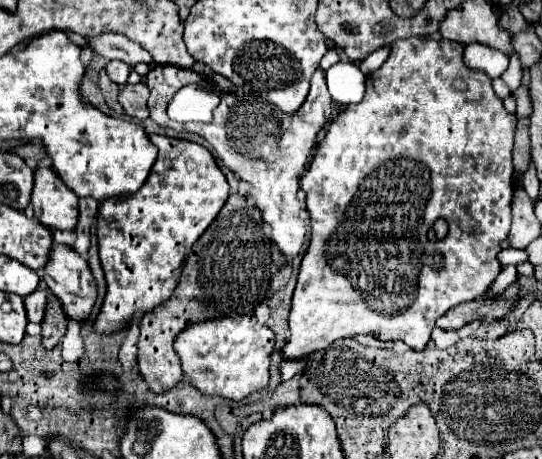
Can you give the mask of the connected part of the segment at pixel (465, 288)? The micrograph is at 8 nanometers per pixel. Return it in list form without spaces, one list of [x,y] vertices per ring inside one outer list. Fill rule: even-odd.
[[[410,37],[400,39],[392,43],[390,55],[384,61],[384,65],[368,75],[366,79],[366,93],[364,99],[356,105],[348,105],[334,123],[330,123],[324,141],[318,145],[316,155],[308,167],[308,171],[300,179],[300,187],[306,193],[306,207],[310,213],[310,245],[306,253],[302,255],[300,273],[298,273],[298,285],[294,289],[292,297],[292,311],[290,311],[290,337],[286,345],[280,349],[284,361],[300,361],[316,351],[322,351],[330,347],[336,339],[342,337],[354,337],[360,333],[374,335],[382,341],[404,341],[414,351],[422,351],[426,343],[430,341],[430,333],[434,329],[436,319],[446,313],[450,307],[474,301],[482,297],[488,287],[492,285],[494,277],[500,273],[498,253],[500,243],[506,239],[510,231],[510,203],[514,195],[514,181],[512,181],[512,145],[514,145],[514,129],[516,129],[516,117],[504,111],[502,99],[496,97],[492,89],[492,81],[484,71],[472,71],[462,61],[464,45],[456,41],[434,41],[424,37]],[[442,217],[448,221],[450,231],[448,235],[438,243],[428,243],[428,229],[434,225],[434,221]],[[374,219],[380,219],[378,225],[374,225]],[[414,251],[418,251],[418,267],[414,267]]]

